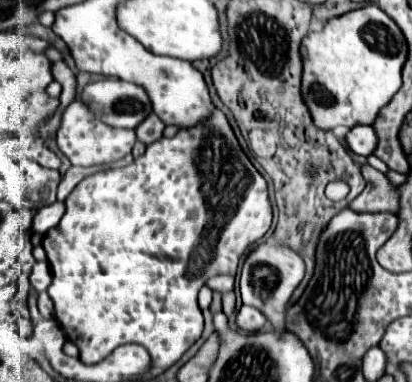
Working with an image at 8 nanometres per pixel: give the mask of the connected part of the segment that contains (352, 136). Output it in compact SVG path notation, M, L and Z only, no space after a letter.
M357 125L357 127L349 129L349 133L345 135L345 143L353 153L367 157L377 147L377 135L373 133L373 127Z

